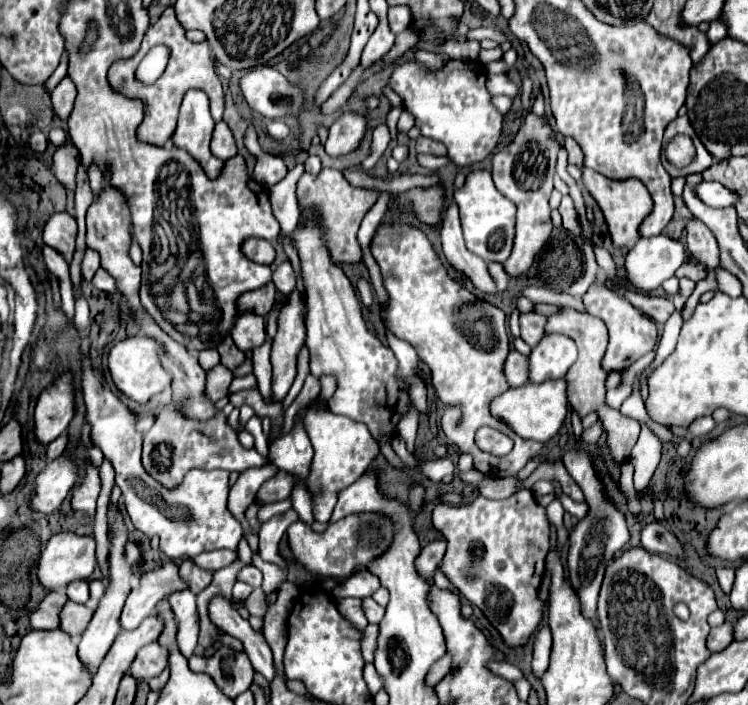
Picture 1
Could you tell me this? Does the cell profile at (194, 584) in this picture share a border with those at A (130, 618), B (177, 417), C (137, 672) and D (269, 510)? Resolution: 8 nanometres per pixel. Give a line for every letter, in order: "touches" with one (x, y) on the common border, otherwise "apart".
A: touches (181, 578)
B: apart
C: apart
D: apart

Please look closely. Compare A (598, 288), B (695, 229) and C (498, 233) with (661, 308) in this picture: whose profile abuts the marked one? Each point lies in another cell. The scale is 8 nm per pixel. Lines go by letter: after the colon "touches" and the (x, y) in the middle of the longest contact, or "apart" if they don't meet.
A: touches (638, 308)
B: apart
C: apart

